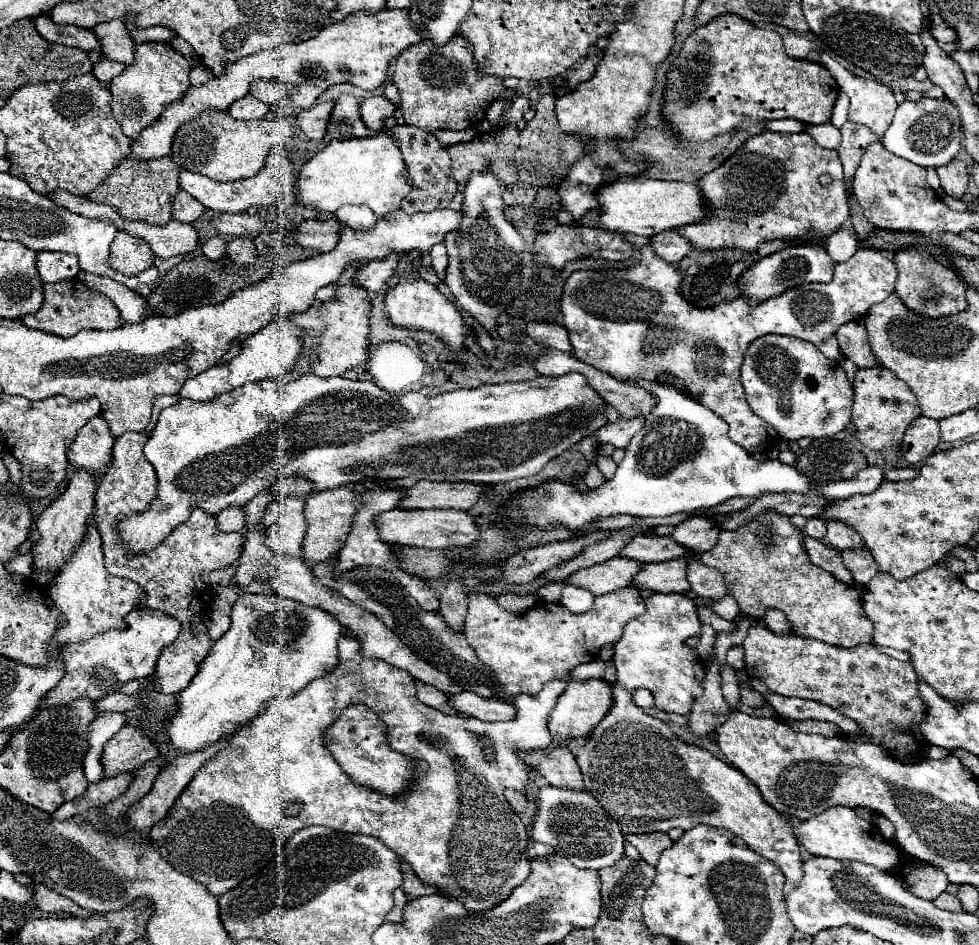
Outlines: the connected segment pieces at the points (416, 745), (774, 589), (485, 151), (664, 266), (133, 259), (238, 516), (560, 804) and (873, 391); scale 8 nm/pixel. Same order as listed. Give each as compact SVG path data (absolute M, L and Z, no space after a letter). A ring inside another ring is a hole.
M341 638L337 668L323 678L313 680L291 698L271 700L269 706L255 720L251 720L249 728L241 728L241 732L229 740L225 750L199 768L189 786L169 808L165 820L151 828L149 840L157 846L161 856L175 858L175 864L181 864L181 872L191 878L199 878L199 882L213 896L221 896L235 888L241 880L255 874L259 862L265 867L297 830L311 824L321 824L331 830L375 836L387 844L387 848L391 846L399 858L409 862L425 884L435 886L439 894L459 898L467 912L491 910L531 872L527 858L527 828L503 796L505 788L522 791L529 782L531 766L519 756L519 752L545 750L551 746L547 718L555 708L557 698L567 690L571 680L583 682L591 678L605 678L603 660L573 668L565 680L547 682L537 696L515 696L517 714L513 720L484 722L473 717L447 716L421 704L415 696L415 680L409 672L381 660L363 658L359 654L357 638ZM349 704L365 704L379 714L379 718L389 726L387 738L393 750L429 762L429 770L419 778L407 796L381 796L371 788L355 784L325 750L321 732L335 722L339 712ZM485 750L495 752L493 762L485 760Z
M765 512L733 532L723 530L717 544L709 552L703 552L699 560L705 566L717 568L723 574L723 578L727 580L727 588L731 588L731 596L739 602L741 612L747 616L761 620L767 610L777 608L787 616L787 620L791 622L791 630L799 636L821 640L825 644L833 644L841 648L853 648L861 642L869 642L873 624L863 614L861 596L853 586L835 580L835 576L809 562L803 548L803 534L789 522L787 516Z
M503 124L497 134L485 132L479 134L475 140L465 144L449 146L447 152L451 156L451 176L457 184L467 184L469 172L491 172L495 174L505 186L515 186L519 182L519 170L515 168L515 152L519 144L519 128L517 124Z
M649 244L641 246L641 262L629 268L609 268L605 270L575 270L573 290L569 296L561 296L561 314L563 326L569 334L573 354L595 366L597 370L613 376L619 382L635 384L635 378L643 378L647 382L669 384L685 392L687 396L699 400L703 406L713 410L729 424L729 436L735 444L745 448L749 454L757 454L769 450L777 444L777 432L749 408L745 400L745 392L739 380L739 368L749 344L765 334L787 334L811 342L821 350L829 360L841 362L843 354L837 344L837 328L845 322L857 320L867 310L885 300L893 292L893 284L897 280L897 268L891 258L881 250L859 248L849 262L835 264L835 276L827 284L801 284L787 290L783 296L769 298L761 302L757 308L751 308L745 298L735 298L733 302L723 302L719 308L695 308L683 300L679 294L681 276L675 266L657 258Z
M119 232L115 236L111 244L111 254L109 254L109 264L113 270L127 276L137 276L145 268L153 266L153 260L155 260L155 254L143 240L127 232Z
M225 508L217 514L217 528L221 532L241 532L245 526L245 514L241 508Z
M555 786L543 788L537 800L531 838L553 846L555 854L569 858L569 862L573 862L577 868L601 870L609 864L615 864L623 856L623 834L619 824L607 816L607 812L587 790L571 792Z
M861 368L853 382L855 388L855 402L853 402L853 422L857 426L857 438L873 448L891 448L895 444L901 444L905 430L911 426L915 418L921 416L919 402L915 400L915 394L895 376L895 372L887 368Z

